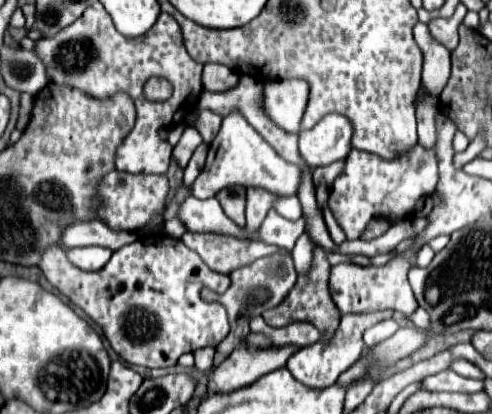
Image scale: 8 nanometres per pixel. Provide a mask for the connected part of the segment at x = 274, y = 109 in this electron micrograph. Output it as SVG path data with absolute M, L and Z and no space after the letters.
M302 78L280 80L264 86L264 108L286 132L300 132L304 106L308 104L308 82Z

